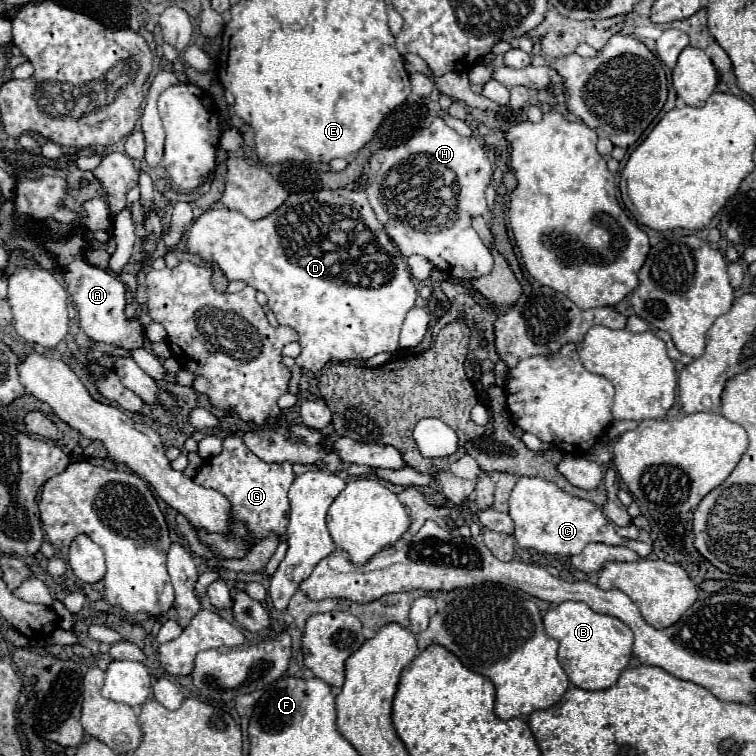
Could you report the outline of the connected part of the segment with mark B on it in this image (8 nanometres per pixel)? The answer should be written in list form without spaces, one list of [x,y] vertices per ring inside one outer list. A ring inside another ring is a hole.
[[[564,602],[544,614],[546,634],[558,640],[558,660],[568,674],[570,684],[582,690],[604,690],[616,684],[620,672],[628,666],[634,634],[618,618],[598,614],[584,602]]]

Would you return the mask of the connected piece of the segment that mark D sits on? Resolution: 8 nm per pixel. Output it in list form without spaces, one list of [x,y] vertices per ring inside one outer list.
[[[340,188],[340,190],[318,190],[318,192],[290,194],[278,210],[274,210],[272,214],[268,214],[266,218],[260,218],[260,220],[248,220],[244,214],[240,214],[236,210],[214,208],[214,210],[204,212],[198,220],[192,222],[192,226],[188,228],[188,234],[186,234],[186,246],[188,246],[188,252],[194,252],[194,254],[202,256],[204,262],[218,264],[220,270],[228,276],[228,280],[244,280],[246,284],[254,286],[256,290],[262,290],[268,296],[268,306],[276,314],[276,320],[282,326],[290,326],[300,334],[298,342],[302,346],[302,352],[296,358],[296,364],[304,370],[310,370],[310,372],[320,372],[322,366],[332,362],[332,360],[368,360],[368,358],[372,358],[374,354],[380,354],[380,352],[388,352],[388,354],[396,352],[400,348],[398,338],[400,338],[402,322],[404,322],[408,310],[412,310],[412,306],[416,304],[416,298],[418,298],[418,290],[416,290],[416,284],[412,280],[406,258],[400,254],[398,246],[388,238],[384,226],[378,222],[376,214],[374,214],[368,198],[366,198],[366,192],[362,192],[362,190]]]

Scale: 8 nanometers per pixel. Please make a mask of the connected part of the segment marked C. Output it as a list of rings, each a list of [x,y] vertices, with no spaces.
[[[522,476],[518,484],[512,490],[510,496],[510,518],[516,524],[514,538],[522,548],[536,550],[540,554],[560,554],[560,556],[574,556],[584,550],[590,542],[602,542],[602,544],[614,544],[614,546],[628,546],[638,556],[648,556],[652,552],[652,546],[642,540],[628,540],[620,538],[616,534],[616,526],[604,516],[602,508],[582,500],[574,498],[566,492],[562,492],[556,484],[546,482],[542,478],[526,478]]]

